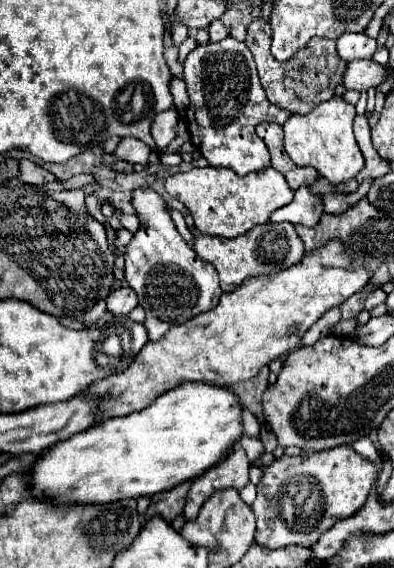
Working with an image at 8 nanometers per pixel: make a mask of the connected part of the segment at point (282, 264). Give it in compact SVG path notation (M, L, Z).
M187 215L185 221L193 233L195 255L199 259L215 265L219 279L221 279L221 289L225 293L235 291L249 277L273 275L277 271L289 269L293 263L297 263L303 257L301 239L297 237L295 227L291 223L265 223L265 225L257 225L255 229L251 229L235 239L223 239L223 237L211 237L211 235L197 235L193 215Z

